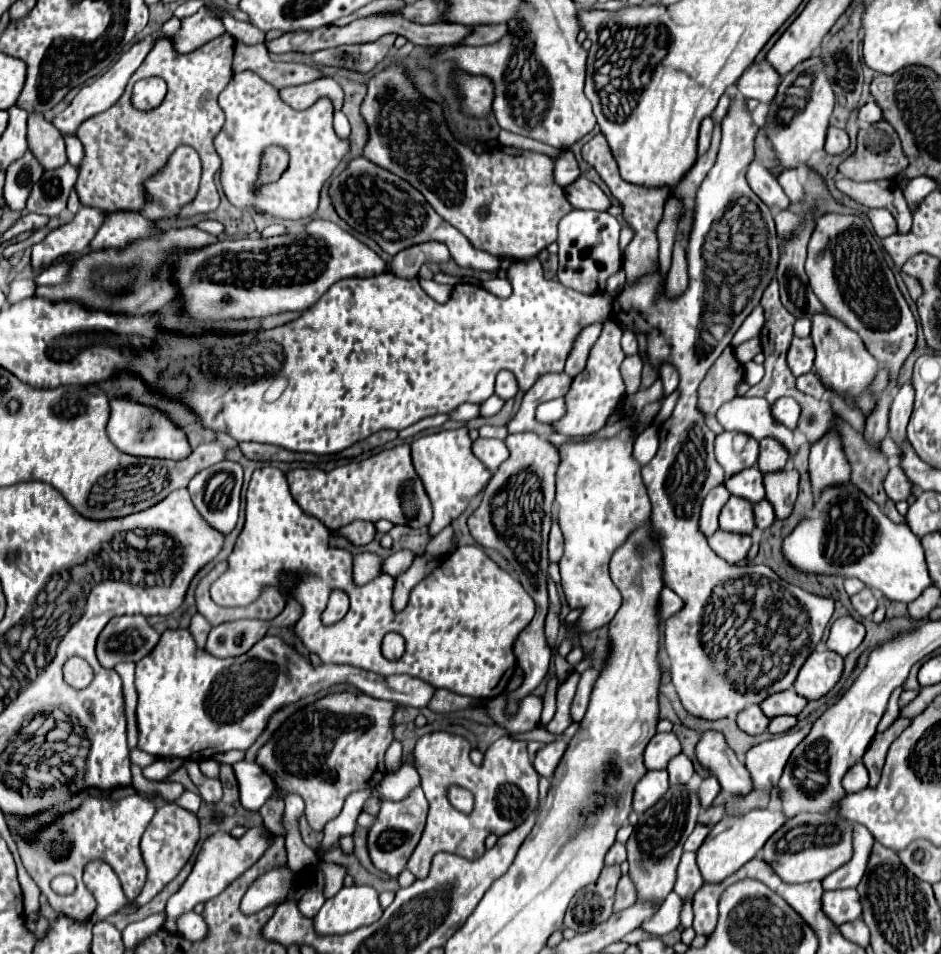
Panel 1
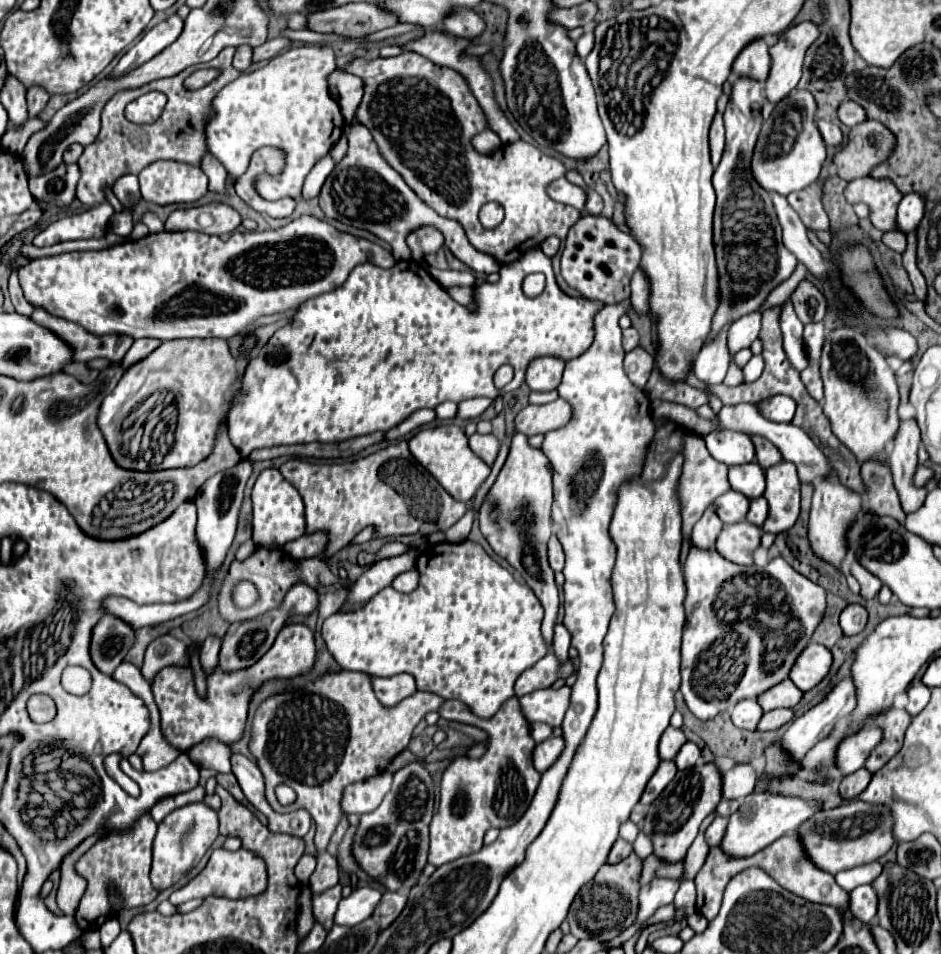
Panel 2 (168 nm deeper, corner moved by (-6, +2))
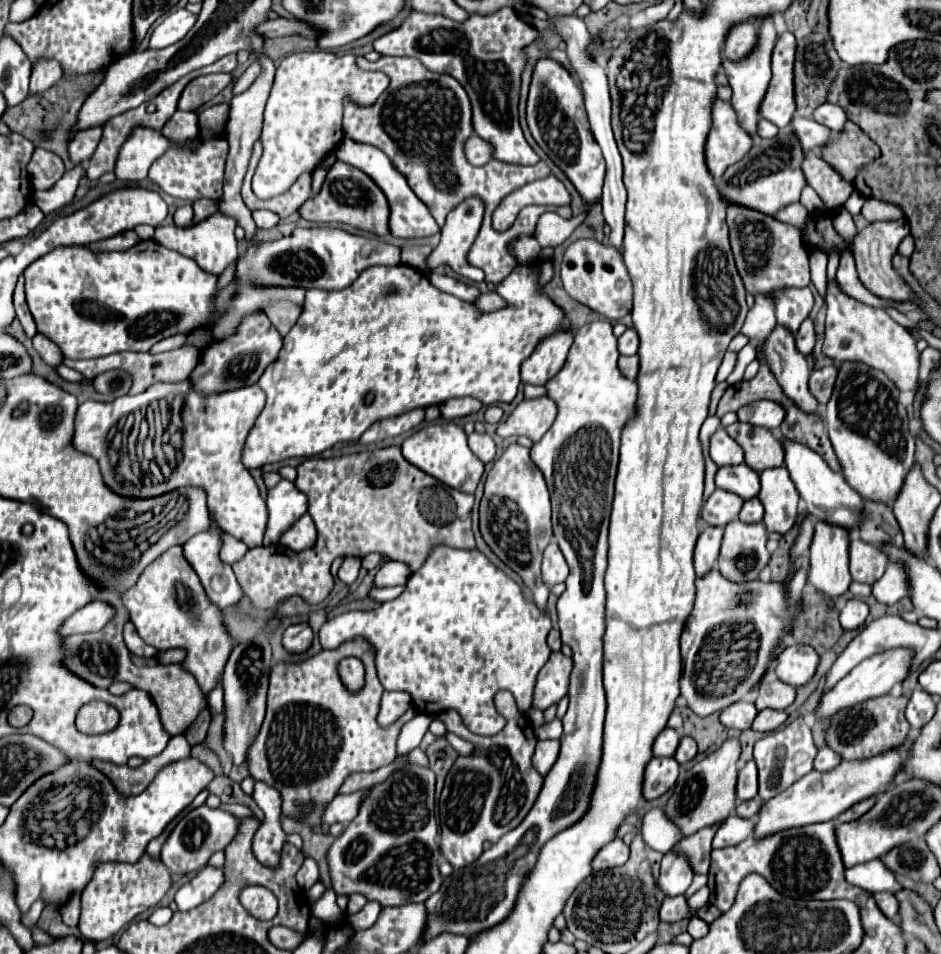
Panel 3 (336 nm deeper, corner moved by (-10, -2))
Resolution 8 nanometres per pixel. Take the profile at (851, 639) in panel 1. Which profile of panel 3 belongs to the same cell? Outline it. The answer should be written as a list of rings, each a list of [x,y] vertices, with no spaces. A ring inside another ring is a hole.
[[[848,599],[844,609],[840,611],[840,623],[846,631],[858,629],[868,617],[868,605],[860,599]]]

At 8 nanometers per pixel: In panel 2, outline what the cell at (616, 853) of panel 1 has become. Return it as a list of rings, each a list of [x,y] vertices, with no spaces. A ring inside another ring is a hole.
[[[618,839],[614,845],[612,845],[612,851],[608,855],[608,863],[618,863],[622,859],[626,859],[628,855],[632,853],[632,845],[624,839]]]

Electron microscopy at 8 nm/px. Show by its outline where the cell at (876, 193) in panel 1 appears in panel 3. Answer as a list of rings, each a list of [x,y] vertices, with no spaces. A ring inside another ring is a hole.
[[[866,199],[864,207],[862,207],[862,215],[866,221],[890,221],[897,220],[904,216],[901,209],[896,205],[878,201],[878,199]]]

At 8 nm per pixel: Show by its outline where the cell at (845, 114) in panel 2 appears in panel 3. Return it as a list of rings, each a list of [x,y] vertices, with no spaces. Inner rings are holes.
[[[822,103],[816,111],[814,111],[814,121],[818,121],[820,125],[826,125],[830,131],[840,133],[844,129],[846,123],[846,113],[842,107],[832,105],[832,103]]]

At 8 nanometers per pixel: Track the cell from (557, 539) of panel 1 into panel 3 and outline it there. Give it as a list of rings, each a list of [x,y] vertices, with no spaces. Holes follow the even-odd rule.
[[[552,541],[546,549],[544,549],[544,557],[542,557],[542,581],[548,587],[554,587],[556,583],[566,581],[568,577],[568,565],[566,559],[562,557],[558,543]]]

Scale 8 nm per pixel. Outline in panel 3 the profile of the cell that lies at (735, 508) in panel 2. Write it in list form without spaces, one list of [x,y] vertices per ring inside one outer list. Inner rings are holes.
[[[716,489],[702,507],[700,519],[706,525],[714,525],[714,527],[724,527],[730,521],[738,519],[738,511],[742,509],[742,499],[730,491],[724,489]]]

